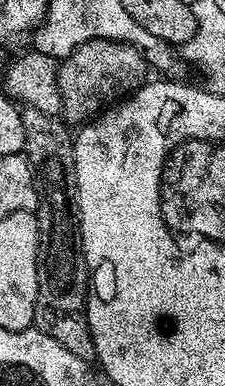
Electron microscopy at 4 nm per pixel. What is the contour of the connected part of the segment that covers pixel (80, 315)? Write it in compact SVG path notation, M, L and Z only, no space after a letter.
M29 107L22 109L22 122L26 128L24 153L25 156L36 159L36 185L40 190L37 194L36 216L41 249L38 258L38 294L34 308L34 325L42 333L56 339L56 343L72 351L72 355L82 361L90 361L95 356L94 340L88 336L90 328L86 322L90 270L86 268L86 258L81 252L66 242L77 242L80 237L74 137L57 116Z

